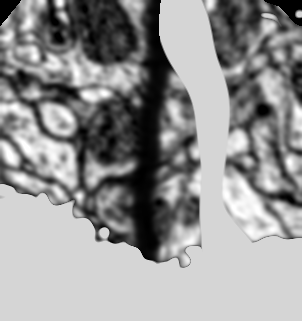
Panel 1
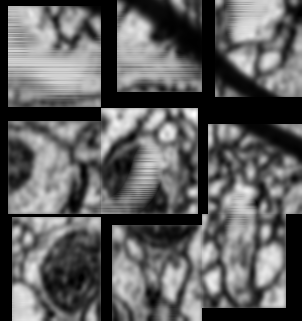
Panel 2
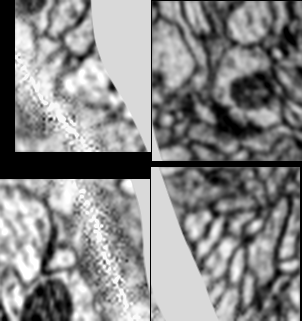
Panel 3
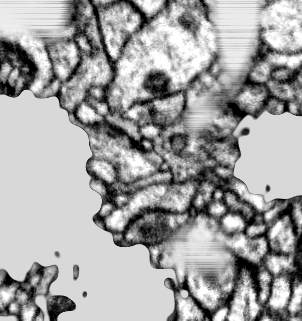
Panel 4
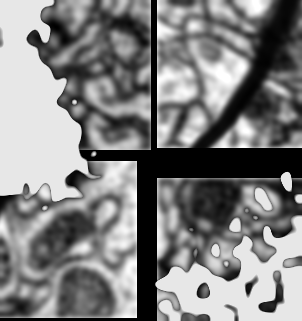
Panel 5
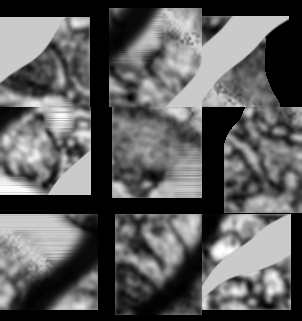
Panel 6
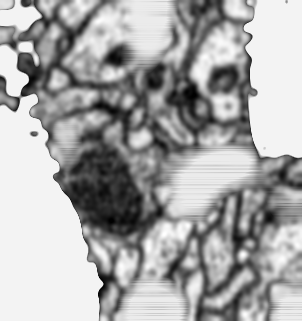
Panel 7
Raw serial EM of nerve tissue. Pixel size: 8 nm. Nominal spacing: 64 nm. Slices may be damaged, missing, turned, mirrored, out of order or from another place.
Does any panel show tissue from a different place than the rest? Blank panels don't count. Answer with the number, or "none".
6

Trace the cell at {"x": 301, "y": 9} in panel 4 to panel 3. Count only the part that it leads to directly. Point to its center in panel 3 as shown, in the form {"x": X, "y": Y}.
{"x": 249, "y": 22}

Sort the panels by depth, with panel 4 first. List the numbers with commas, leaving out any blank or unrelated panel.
4, 5, 1, 2, 7, 3

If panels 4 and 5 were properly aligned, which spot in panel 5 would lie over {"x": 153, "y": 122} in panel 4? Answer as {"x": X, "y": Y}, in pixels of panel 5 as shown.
{"x": 261, "y": 115}

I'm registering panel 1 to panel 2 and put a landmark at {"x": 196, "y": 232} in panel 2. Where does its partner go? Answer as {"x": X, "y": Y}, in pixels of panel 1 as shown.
{"x": 69, "y": 157}

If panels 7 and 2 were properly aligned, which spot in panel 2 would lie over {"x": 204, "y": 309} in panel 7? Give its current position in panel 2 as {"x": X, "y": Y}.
{"x": 227, "y": 301}

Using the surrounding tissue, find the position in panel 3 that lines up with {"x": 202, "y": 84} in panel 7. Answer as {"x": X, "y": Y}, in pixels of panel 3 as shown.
{"x": 234, "y": 100}

